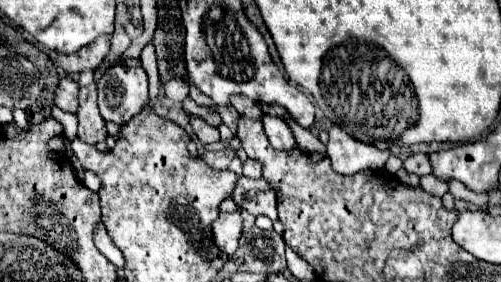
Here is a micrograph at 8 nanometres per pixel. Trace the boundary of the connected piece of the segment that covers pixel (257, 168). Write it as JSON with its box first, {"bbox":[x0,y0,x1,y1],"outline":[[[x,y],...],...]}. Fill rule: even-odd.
{"bbox":[244,160,262,178],"outline":[[[246,160],[244,162],[244,176],[246,178],[262,178],[262,164],[258,164],[258,160]]]}

